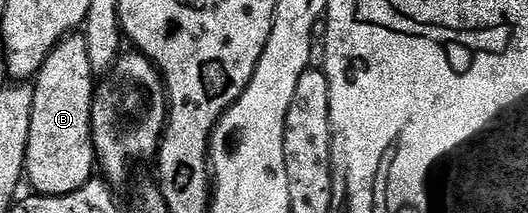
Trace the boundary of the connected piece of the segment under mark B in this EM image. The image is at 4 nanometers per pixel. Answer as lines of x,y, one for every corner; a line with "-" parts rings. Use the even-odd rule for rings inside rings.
69,35
59,41
34,78
34,105
24,171
27,184
32,184
37,194
61,197
93,180
97,163
90,132
94,100
92,80
94,74
83,35

